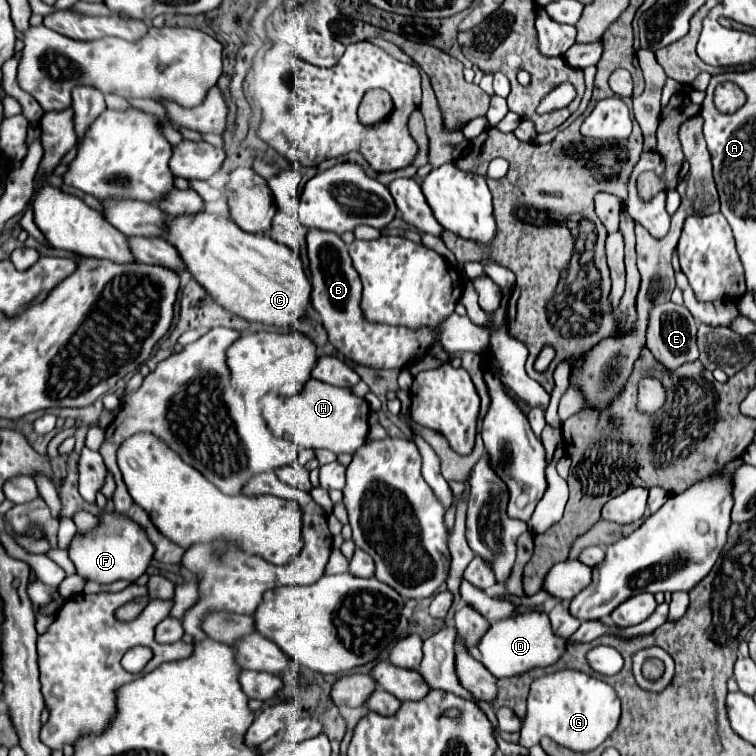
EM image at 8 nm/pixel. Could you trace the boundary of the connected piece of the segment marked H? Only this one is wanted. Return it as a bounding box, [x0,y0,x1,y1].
[261,378,369,454]

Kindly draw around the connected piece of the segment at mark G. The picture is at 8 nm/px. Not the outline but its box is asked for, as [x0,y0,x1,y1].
[519,670,619,752]

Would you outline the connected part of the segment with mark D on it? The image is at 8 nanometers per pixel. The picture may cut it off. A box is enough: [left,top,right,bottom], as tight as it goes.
[475,610,567,678]

